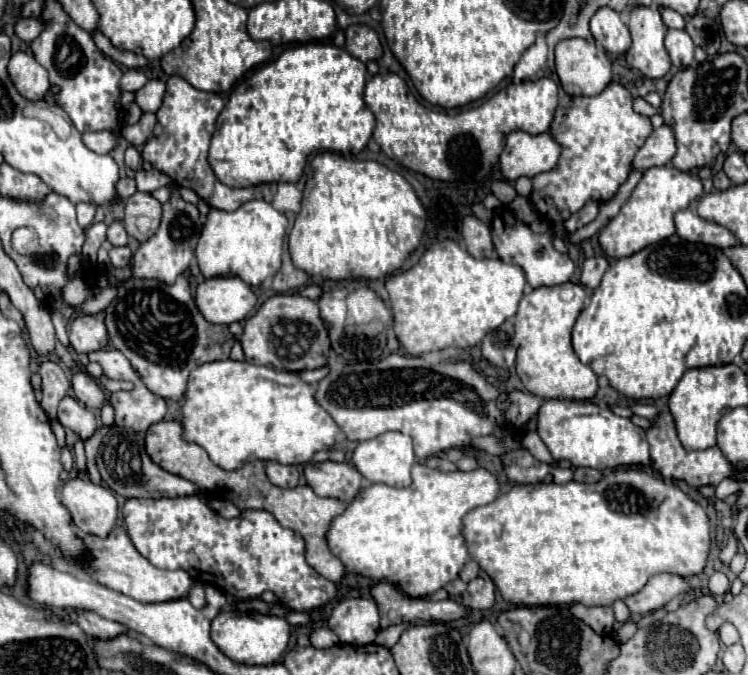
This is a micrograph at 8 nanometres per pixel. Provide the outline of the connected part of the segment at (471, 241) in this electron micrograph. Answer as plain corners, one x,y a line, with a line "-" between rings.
465,216
463,240
465,240
465,246
471,256
475,256
475,258
491,258
493,256
495,248
491,242
491,230
475,216

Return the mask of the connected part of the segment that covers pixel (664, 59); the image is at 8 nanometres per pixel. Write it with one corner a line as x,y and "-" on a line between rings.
635,6
629,16
629,30
633,42
625,52
627,64
651,80
663,78
671,68
671,60
663,46
667,26
663,24
659,10

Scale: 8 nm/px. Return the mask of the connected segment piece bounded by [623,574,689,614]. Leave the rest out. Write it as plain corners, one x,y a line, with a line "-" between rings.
659,574
653,576
643,590
639,590
633,596
627,596
623,602
633,614
649,614
653,610
663,608
673,596
683,592
687,588
687,580
673,574

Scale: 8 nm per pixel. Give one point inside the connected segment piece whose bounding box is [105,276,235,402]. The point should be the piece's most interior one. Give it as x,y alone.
158,327

